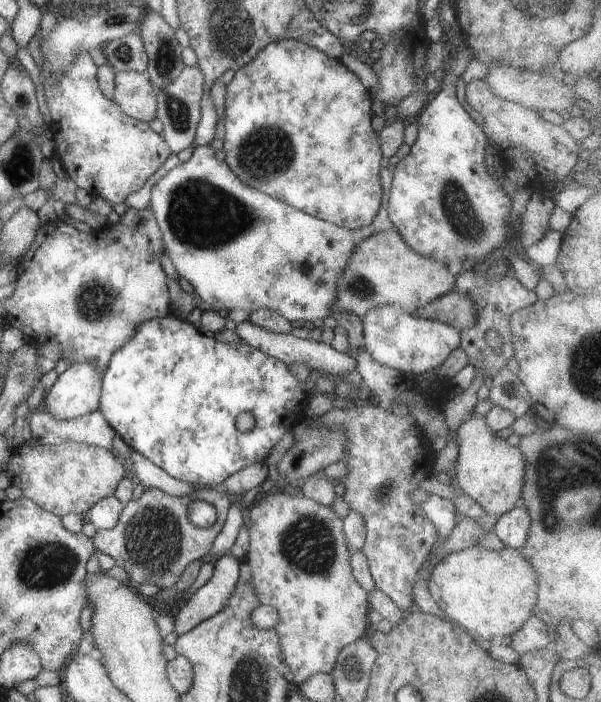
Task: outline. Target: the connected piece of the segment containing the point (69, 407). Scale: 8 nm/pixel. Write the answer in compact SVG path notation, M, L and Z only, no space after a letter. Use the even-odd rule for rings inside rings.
M89 362L76 363L58 375L56 382L44 394L44 411L60 420L75 419L98 410L102 388L102 377L96 367Z

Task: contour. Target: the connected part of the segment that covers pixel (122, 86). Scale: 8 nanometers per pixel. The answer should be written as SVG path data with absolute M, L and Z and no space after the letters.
M115 71L113 100L129 117L152 122L157 117L157 92L145 73Z

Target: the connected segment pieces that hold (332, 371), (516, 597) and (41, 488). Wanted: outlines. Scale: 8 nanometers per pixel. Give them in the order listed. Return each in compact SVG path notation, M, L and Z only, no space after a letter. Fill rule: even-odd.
M245 320L236 325L236 334L242 338L244 343L248 343L252 348L264 351L264 354L277 358L287 365L295 362L305 362L312 369L317 369L323 375L330 378L339 379L342 374L356 369L356 359L348 354L344 354L334 350L332 345L316 342L310 339L301 339L292 332L288 334L275 333L265 328L256 326L252 321Z
M478 546L467 548L446 555L432 570L428 588L431 597L443 608L448 620L460 624L462 628L484 640L496 643L506 636L512 636L527 620L535 616L533 610L538 600L538 575L521 549L506 546L495 551Z
M34 438L13 449L5 471L24 497L59 517L70 513L86 516L96 502L114 495L120 480L130 475L115 451L74 441L45 445Z

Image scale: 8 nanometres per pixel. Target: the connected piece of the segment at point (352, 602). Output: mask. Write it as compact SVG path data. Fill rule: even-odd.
M276 488L257 497L246 510L252 523L248 530L250 548L246 561L252 567L251 585L262 605L274 607L279 614L275 626L290 681L299 686L313 674L333 672L340 650L359 638L367 637L372 630L368 614L369 594L352 574L350 550L343 531L343 520L330 507L291 495Z

